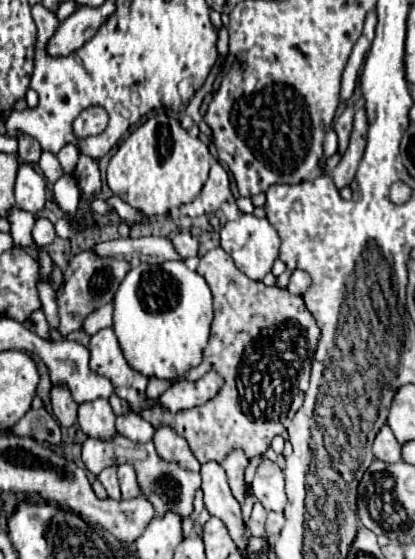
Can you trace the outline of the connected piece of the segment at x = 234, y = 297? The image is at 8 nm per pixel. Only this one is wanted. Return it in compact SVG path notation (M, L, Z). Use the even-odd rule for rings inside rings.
M221 247L201 257L197 273L211 287L215 317L209 343L203 349L203 361L201 365L191 367L185 373L185 379L197 381L205 373L217 371L223 377L223 385L207 403L173 413L159 403L159 397L173 385L173 381L151 377L145 397L157 405L143 409L139 415L153 427L173 427L187 439L199 463L223 461L223 457L237 447L253 459L265 453L275 435L287 431L293 415L303 405L305 393L301 387L305 387L303 381L309 381L319 327L307 311L303 297L243 277Z

